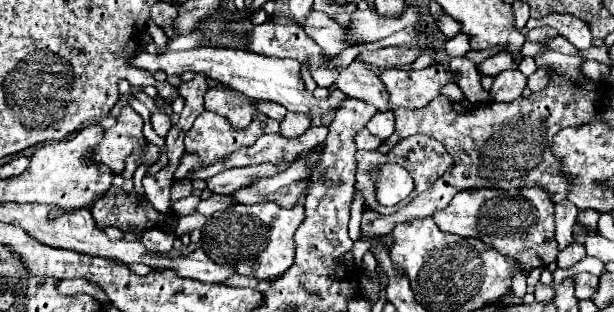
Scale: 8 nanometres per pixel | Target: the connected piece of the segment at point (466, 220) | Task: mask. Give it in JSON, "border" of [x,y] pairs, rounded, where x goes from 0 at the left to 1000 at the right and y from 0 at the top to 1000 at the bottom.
{"border":[[[767,603],[744,615],[728,667],[705,686],[708,718],[718,744],[744,756],[783,763],[819,821],[839,827],[852,865],[891,853],[907,833],[904,769],[904,654],[884,603],[845,603],[845,609],[809,609],[809,603]]]}

